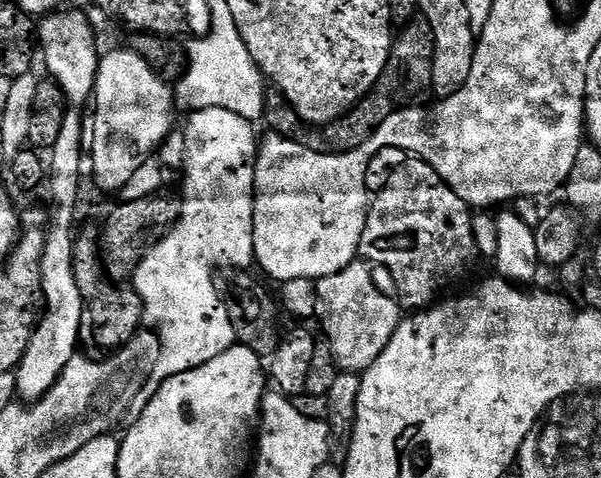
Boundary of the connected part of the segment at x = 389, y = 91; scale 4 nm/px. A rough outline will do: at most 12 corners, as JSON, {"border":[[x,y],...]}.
{"border":[[432,25],[397,32],[384,73],[321,129],[277,89],[263,97],[276,135],[321,155],[360,149],[392,113],[433,92]]}

